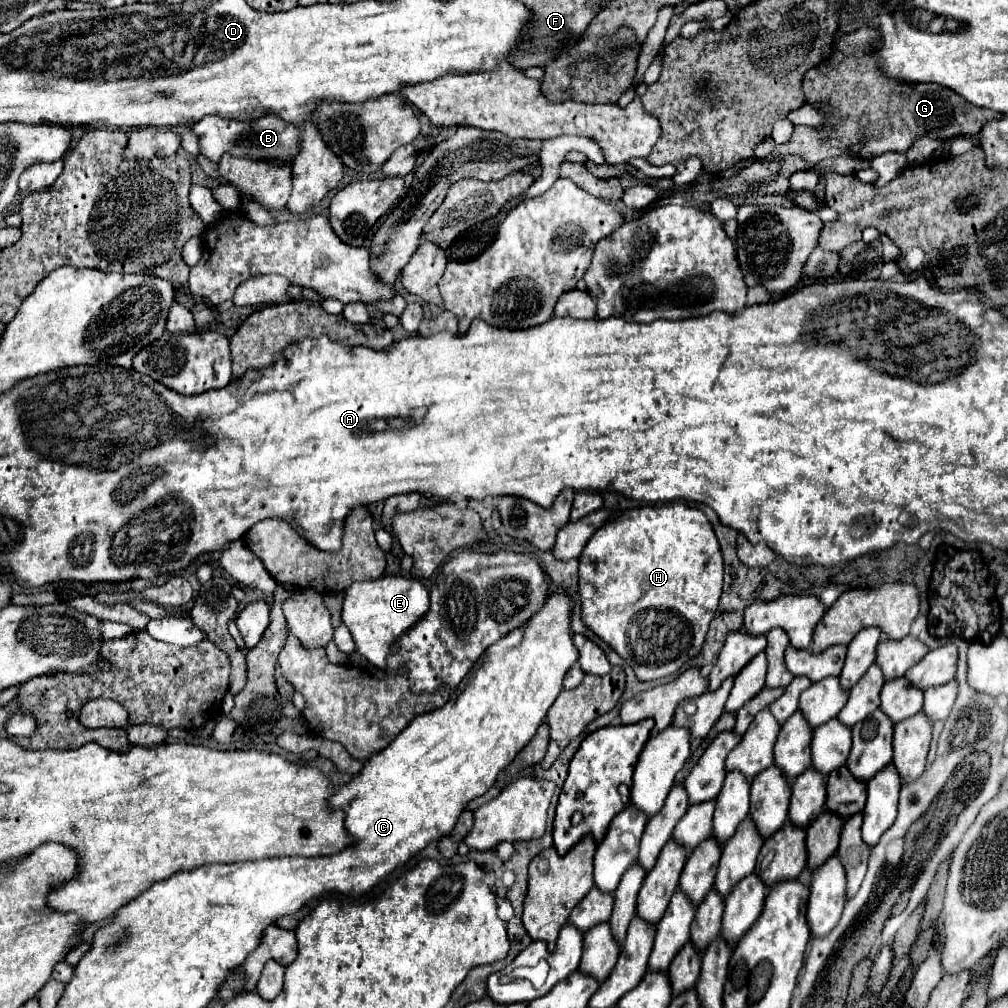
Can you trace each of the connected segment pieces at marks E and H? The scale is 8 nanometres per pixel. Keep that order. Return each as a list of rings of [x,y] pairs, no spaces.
[[[400,574],[382,576],[378,580],[352,584],[344,592],[344,610],[342,620],[350,628],[356,642],[356,650],[376,668],[386,668],[392,648],[398,644],[400,636],[408,632],[430,608],[428,588],[414,578]]]
[[[674,502],[674,504],[647,504],[640,508],[620,512],[614,520],[610,520],[604,528],[600,528],[590,538],[590,542],[586,544],[586,548],[580,556],[580,570],[578,570],[578,574],[580,574],[578,588],[580,590],[578,592],[580,592],[580,602],[582,602],[582,620],[596,636],[600,636],[604,642],[608,642],[618,652],[618,656],[622,656],[626,660],[626,664],[636,672],[638,680],[656,680],[656,678],[670,676],[670,674],[678,672],[688,660],[698,656],[702,650],[702,644],[706,640],[708,624],[718,610],[722,584],[724,584],[724,564],[722,564],[720,544],[716,540],[716,534],[712,530],[712,524],[708,522],[708,518],[696,508],[692,508],[692,516],[690,516],[690,508],[685,502]]]

